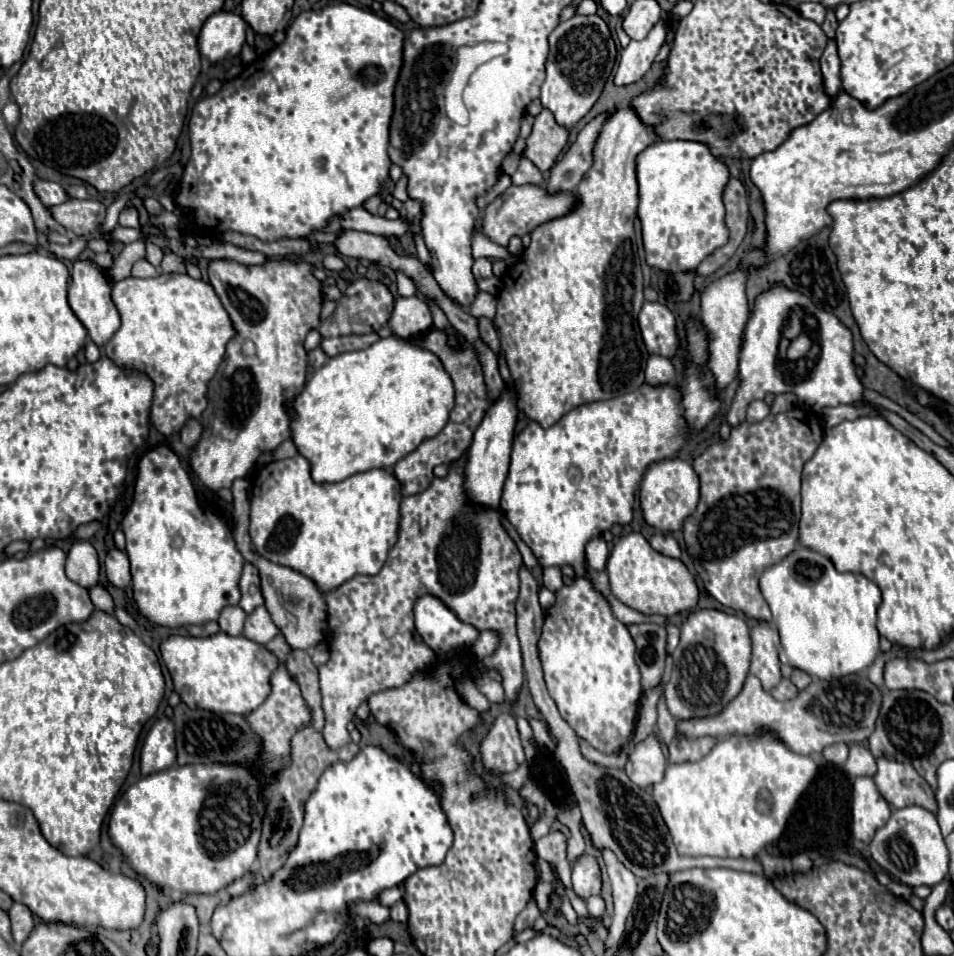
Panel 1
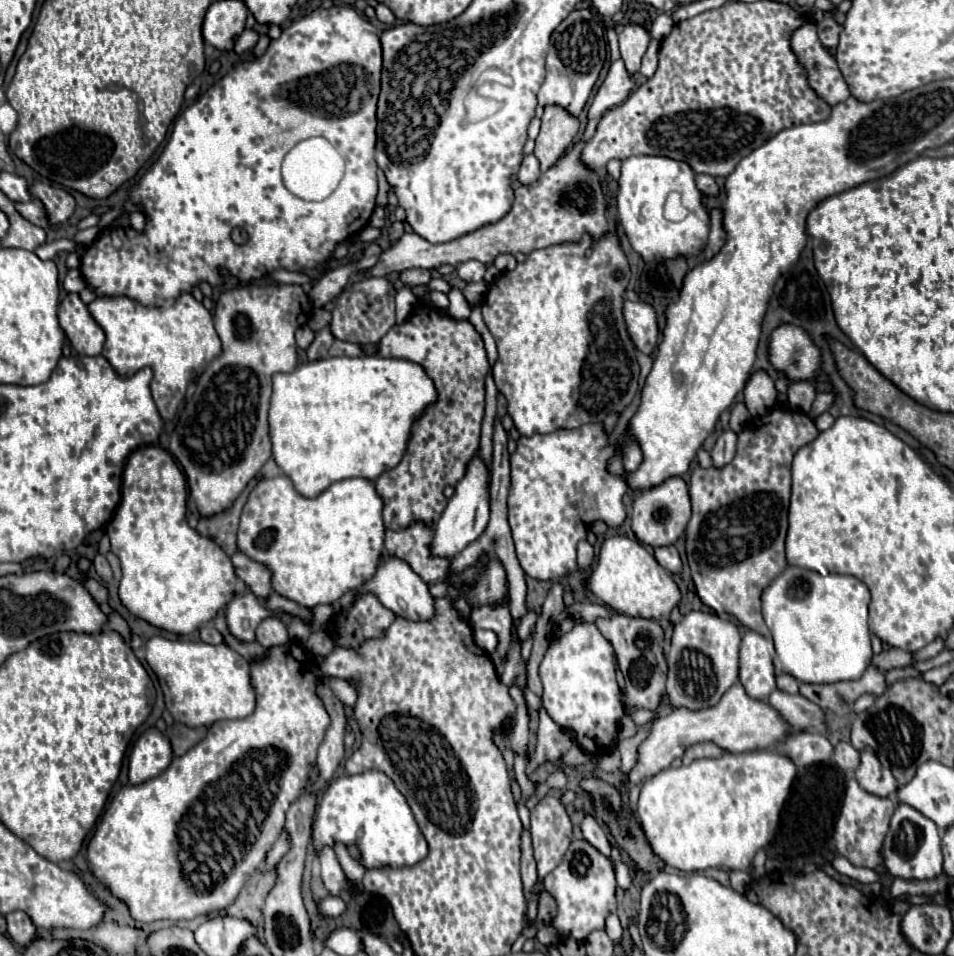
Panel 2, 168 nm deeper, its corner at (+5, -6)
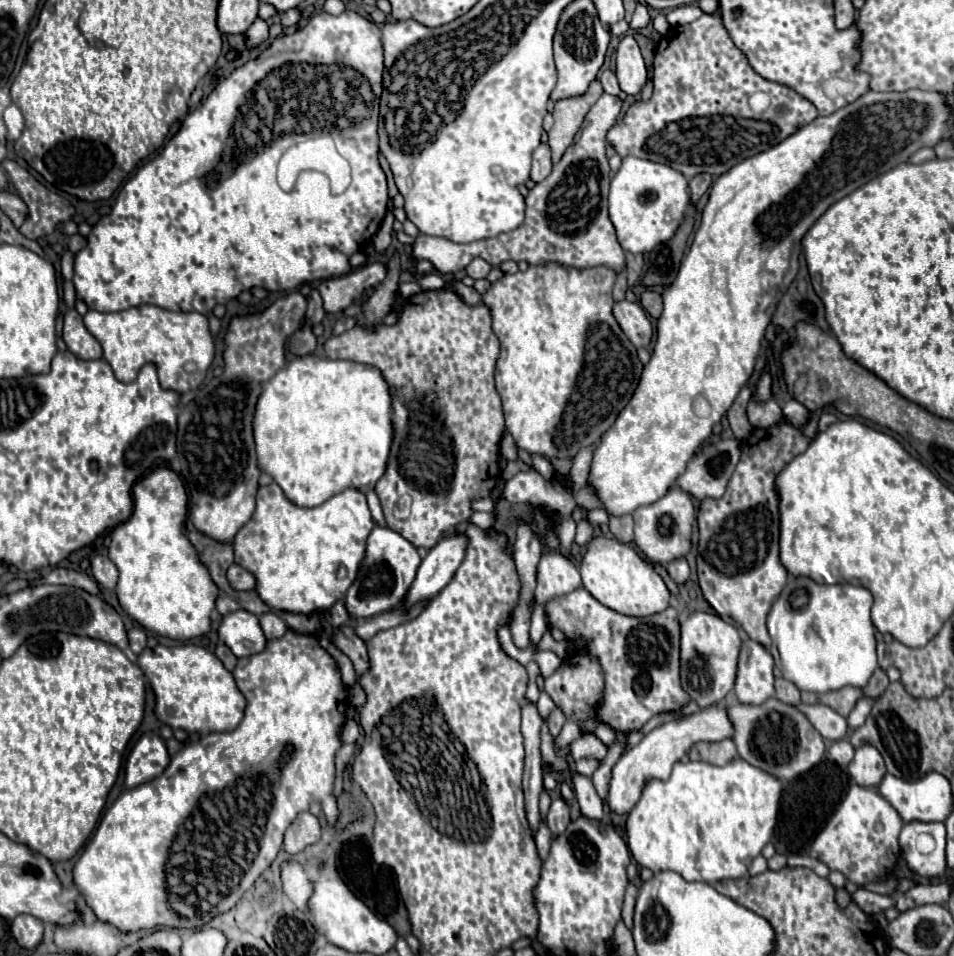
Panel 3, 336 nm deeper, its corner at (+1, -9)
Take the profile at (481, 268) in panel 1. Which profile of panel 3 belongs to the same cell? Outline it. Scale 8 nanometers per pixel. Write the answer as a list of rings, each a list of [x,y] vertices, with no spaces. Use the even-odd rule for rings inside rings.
[[[475,258],[467,268],[465,268],[465,272],[467,272],[467,276],[471,276],[473,280],[479,280],[479,278],[487,278],[487,274],[489,274],[489,270],[491,270],[491,266],[485,262],[485,260],[481,260],[481,258]]]

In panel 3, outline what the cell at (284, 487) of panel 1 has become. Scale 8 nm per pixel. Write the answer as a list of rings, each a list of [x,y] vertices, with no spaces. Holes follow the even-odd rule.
[[[279,484],[261,486],[257,494],[257,506],[251,520],[237,532],[233,540],[235,548],[235,564],[251,570],[257,578],[257,594],[265,604],[277,610],[287,612],[325,612],[337,600],[345,598],[347,588],[355,582],[359,572],[359,562],[363,562],[363,554],[367,548],[367,534],[371,534],[373,518],[367,506],[367,498],[363,492],[355,488],[347,488],[321,506],[315,508],[301,508],[293,504],[281,490]],[[339,568],[347,568],[347,576],[339,578]]]

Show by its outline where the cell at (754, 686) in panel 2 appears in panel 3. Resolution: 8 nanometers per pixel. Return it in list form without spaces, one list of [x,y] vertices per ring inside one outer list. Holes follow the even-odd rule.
[[[745,640],[739,654],[735,694],[741,704],[763,704],[775,694],[773,656],[755,640]]]

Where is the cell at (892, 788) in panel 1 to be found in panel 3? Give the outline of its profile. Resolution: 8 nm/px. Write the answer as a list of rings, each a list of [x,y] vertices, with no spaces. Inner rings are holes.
[[[863,744],[855,750],[855,758],[849,764],[849,774],[859,786],[877,788],[883,780],[883,774],[887,774],[883,756],[869,744]]]

